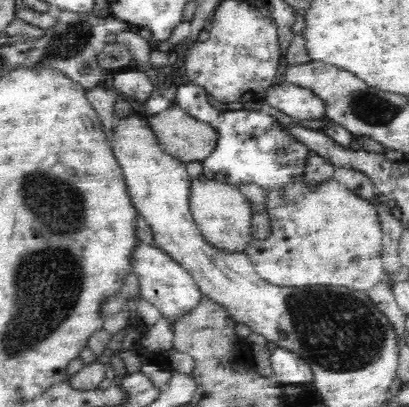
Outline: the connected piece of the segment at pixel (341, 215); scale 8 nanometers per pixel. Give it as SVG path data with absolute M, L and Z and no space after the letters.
M304 174L293 177L286 185L265 187L265 208L271 230L261 240L253 239L244 248L255 272L275 286L345 286L367 291L383 280L382 232L373 204L355 196L333 177L307 183Z

